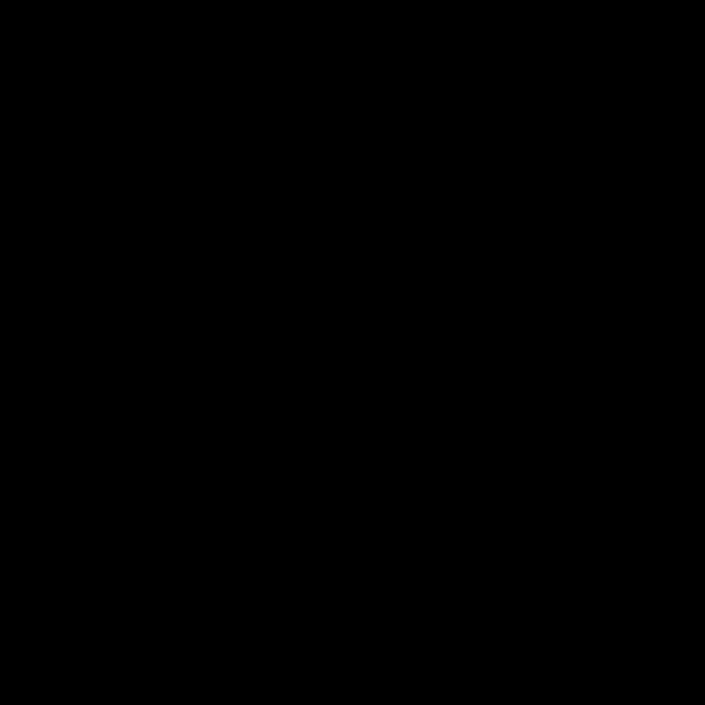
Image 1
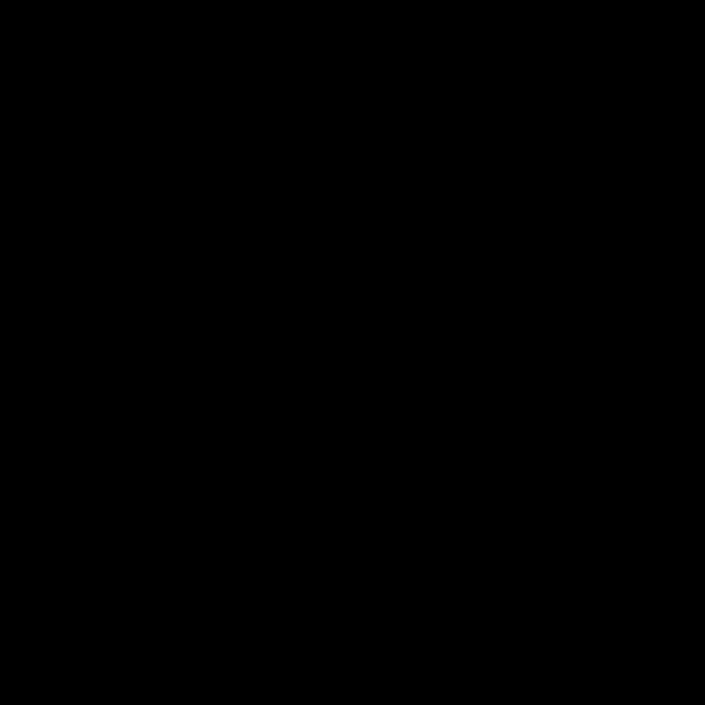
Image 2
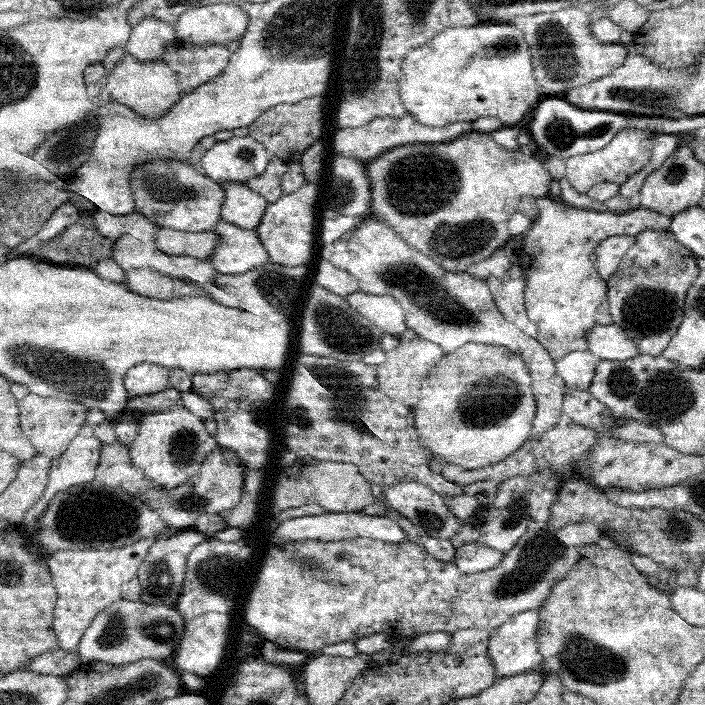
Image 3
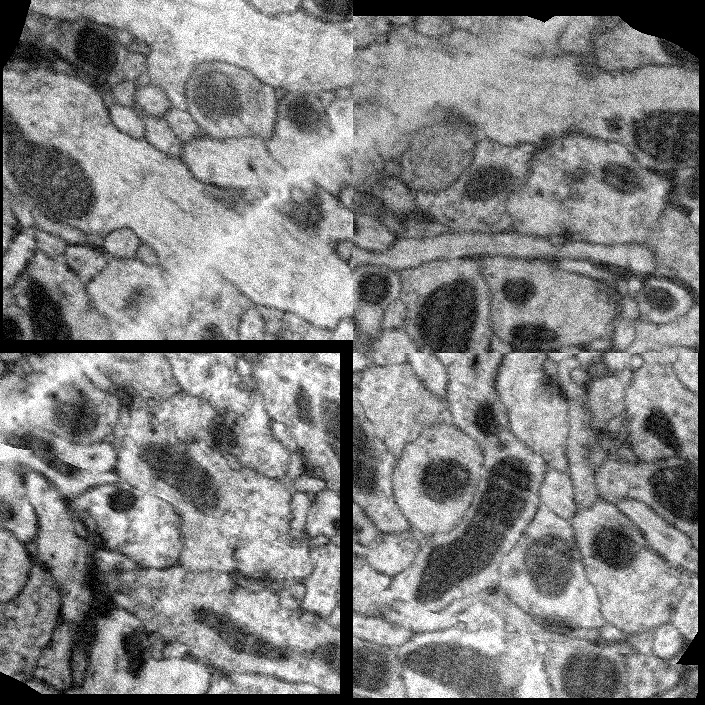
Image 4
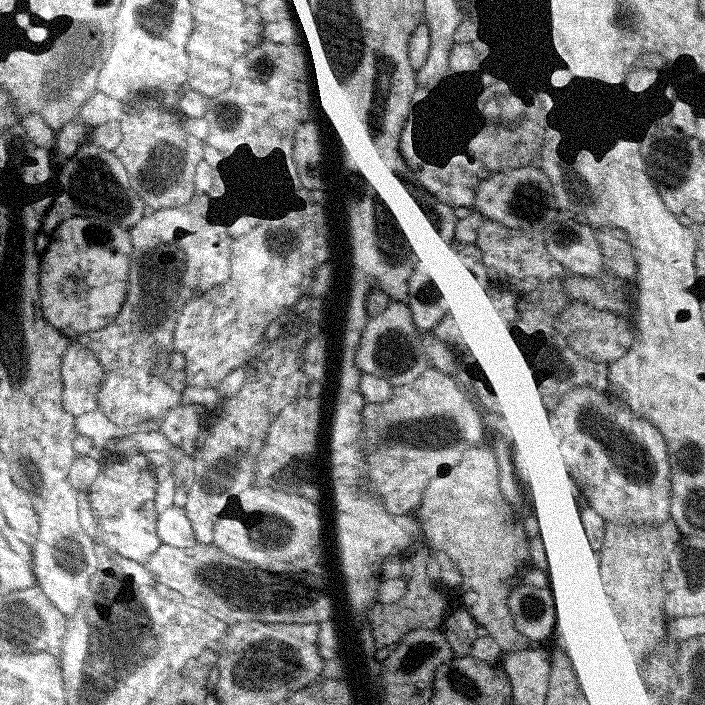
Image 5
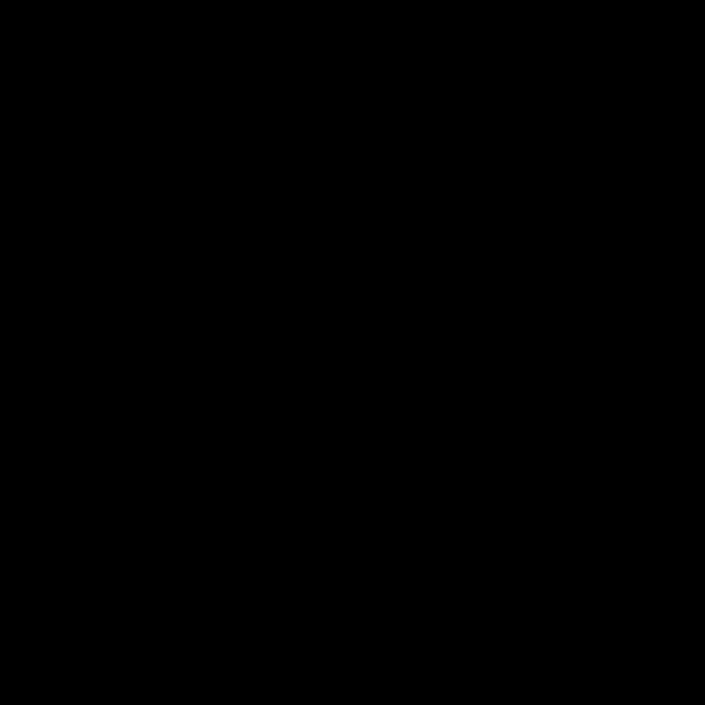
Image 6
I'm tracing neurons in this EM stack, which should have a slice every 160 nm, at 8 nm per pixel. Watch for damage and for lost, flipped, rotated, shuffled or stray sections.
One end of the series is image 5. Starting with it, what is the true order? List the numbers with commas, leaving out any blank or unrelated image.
5, 4, 3

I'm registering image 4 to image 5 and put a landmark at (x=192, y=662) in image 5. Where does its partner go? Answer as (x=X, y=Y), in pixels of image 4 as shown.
(x=516, y=625)

